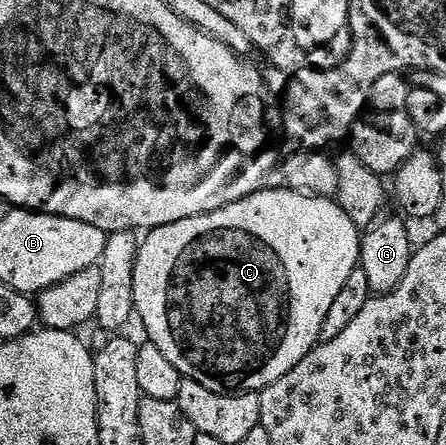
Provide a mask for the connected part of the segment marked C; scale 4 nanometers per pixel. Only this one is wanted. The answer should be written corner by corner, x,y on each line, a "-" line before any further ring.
279,189
256,191
242,201
234,201
217,211
211,211
198,217
190,217
182,221
174,221
165,227
156,227
143,236
139,244
136,264
134,265
134,303
135,314
144,322
147,338
162,354
180,371
186,379
198,381
198,385
206,385
214,393
234,395
245,391
261,392
274,381
286,377
302,357
306,357
321,342
322,325
326,322
326,313
330,313
330,305
338,298
342,285
350,278
350,273
360,266
361,228
346,217
335,198
323,199
320,195
303,195
297,191

